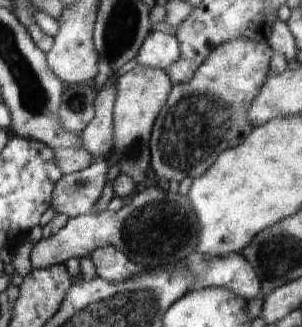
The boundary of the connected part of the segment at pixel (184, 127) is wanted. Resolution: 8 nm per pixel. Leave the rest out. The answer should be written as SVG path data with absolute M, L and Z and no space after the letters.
M232 39L216 47L188 83L173 85L149 141L156 177L176 183L186 177L202 177L222 151L238 147L252 133L248 111L268 79L270 57L272 49L264 41Z

